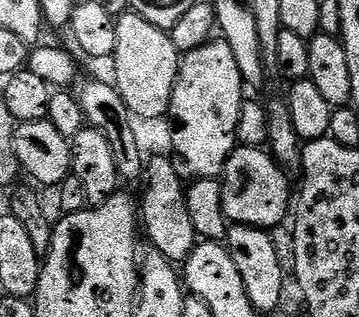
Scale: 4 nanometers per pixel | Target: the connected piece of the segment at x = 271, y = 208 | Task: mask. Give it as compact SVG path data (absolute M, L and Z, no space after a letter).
M236 145L221 175L221 208L228 223L271 230L288 221L293 206L293 182L266 149Z

